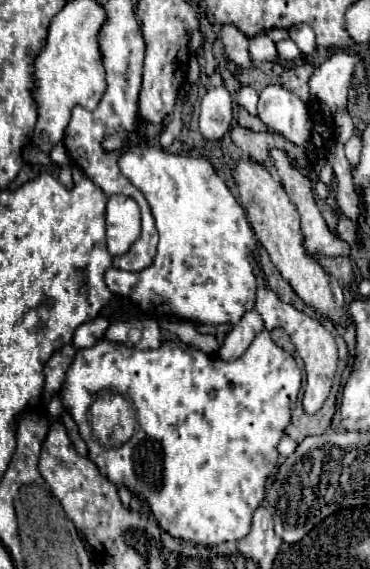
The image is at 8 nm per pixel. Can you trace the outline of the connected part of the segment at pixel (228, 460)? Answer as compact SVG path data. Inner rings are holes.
M262 330L254 342L248 346L248 350L244 352L244 356L240 356L238 360L234 362L222 362L220 358L216 356L210 356L210 354L204 354L202 350L196 350L196 348L182 348L180 344L176 342L164 342L158 350L134 350L134 348L128 348L128 346L122 346L122 344L116 344L116 342L110 342L108 338L100 338L92 348L86 348L86 350L78 350L76 356L74 356L74 362L72 366L68 368L66 372L66 380L60 388L60 400L64 404L64 408L70 412L70 416L74 418L74 422L78 424L80 428L80 436L84 438L84 442L88 444L88 458L102 470L102 474L106 478L110 478L110 482L114 482L116 486L126 486L132 494L136 496L144 496L144 500L148 502L152 514L156 516L158 524L162 530L166 530L170 536L174 538L186 538L186 540L192 540L194 544L202 544L202 546L214 546L214 544L220 544L220 542L230 542L230 540L242 540L248 532L250 532L250 524L252 524L252 514L254 510L260 506L260 502L264 500L264 484L266 484L266 476L270 472L270 468L276 466L276 458L278 458L278 452L276 452L276 444L280 442L282 434L284 434L284 428L288 426L290 422L290 416L292 416L292 408L296 404L296 398L298 398L298 392L300 392L300 382L302 382L302 372L300 368L296 366L294 358L284 352L280 346L276 346L270 338L270 332L268 330ZM100 390L114 390L126 398L130 398L130 402L134 404L136 408L136 418L138 418L138 430L132 434L130 442L124 442L122 446L118 448L102 448L98 442L94 442L94 436L92 436L92 430L90 430L90 406L96 398L96 394Z

